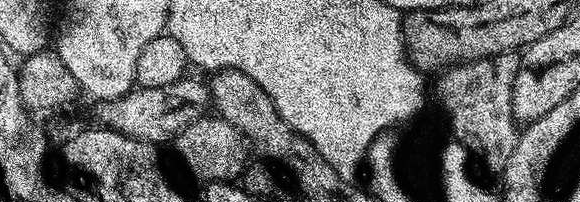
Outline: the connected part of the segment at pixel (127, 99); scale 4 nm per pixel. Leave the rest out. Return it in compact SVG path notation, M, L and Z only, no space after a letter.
M183 78L172 82L172 86L135 87L118 98L97 101L93 106L94 116L99 125L111 128L125 136L146 140L149 144L162 146L165 140L173 141L178 133L207 115L211 107L210 89L198 80Z

